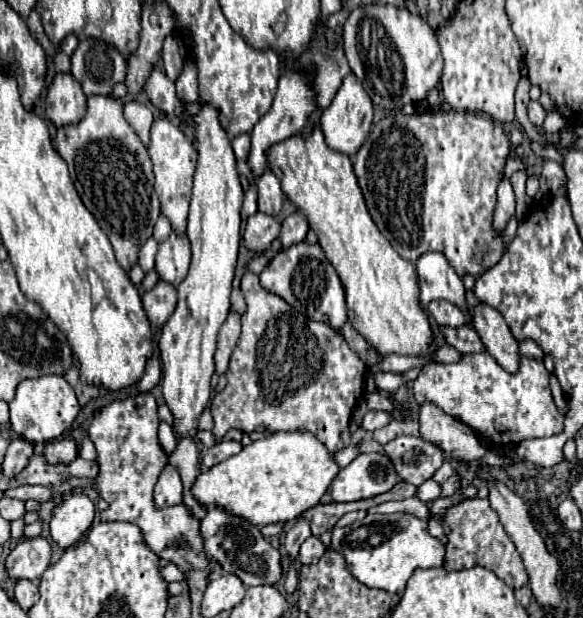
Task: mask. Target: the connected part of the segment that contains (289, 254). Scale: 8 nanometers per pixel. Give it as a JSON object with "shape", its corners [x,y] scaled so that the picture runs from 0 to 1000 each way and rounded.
{"shape":[[[520,388],[513,395],[485,401],[444,443],[444,450],[448,463],[458,472],[482,479],[499,498],[506,498],[513,508],[523,508],[530,518],[561,521],[575,534],[595,521],[588,460],[547,395],[530,395]]]}

